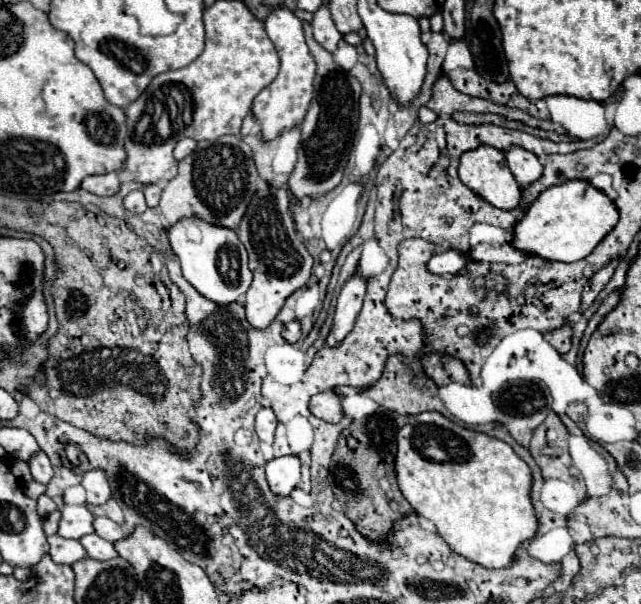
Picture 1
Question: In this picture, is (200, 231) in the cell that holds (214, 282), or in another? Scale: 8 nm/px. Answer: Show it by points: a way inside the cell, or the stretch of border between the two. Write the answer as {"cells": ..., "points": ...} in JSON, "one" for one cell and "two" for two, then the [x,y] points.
{"cells":"one","points":[[204,255]]}

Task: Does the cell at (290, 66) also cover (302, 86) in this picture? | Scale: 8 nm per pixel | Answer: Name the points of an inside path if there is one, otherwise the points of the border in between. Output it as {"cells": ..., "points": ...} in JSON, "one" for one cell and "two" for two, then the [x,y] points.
{"cells":"one","points":[[299,85]]}

